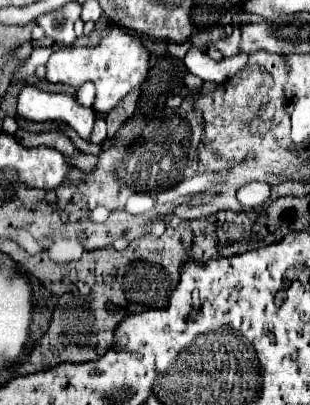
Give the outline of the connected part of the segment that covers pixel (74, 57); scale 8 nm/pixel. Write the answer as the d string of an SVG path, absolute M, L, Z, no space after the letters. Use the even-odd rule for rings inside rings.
M108 23L104 31L106 35L96 47L66 47L54 51L46 63L46 81L66 83L74 89L84 83L94 83L94 109L100 113L110 113L130 91L144 87L150 67L150 51L142 43L142 39L128 35L126 29L118 25Z

